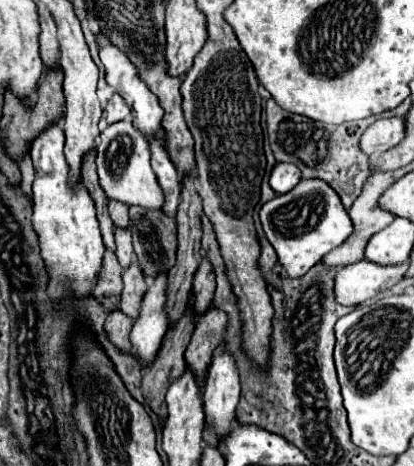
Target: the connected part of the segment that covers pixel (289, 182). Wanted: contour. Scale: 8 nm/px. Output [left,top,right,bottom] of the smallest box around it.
[269,163,301,195]

